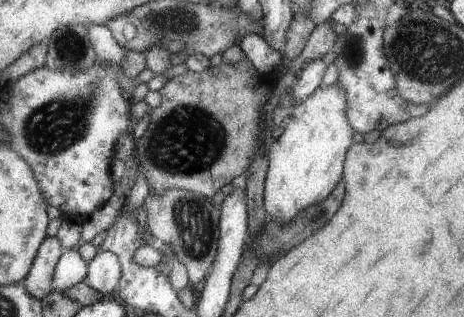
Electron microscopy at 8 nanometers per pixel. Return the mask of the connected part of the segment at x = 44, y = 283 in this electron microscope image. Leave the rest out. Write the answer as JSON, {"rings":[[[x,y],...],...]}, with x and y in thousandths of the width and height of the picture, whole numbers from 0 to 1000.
{"rings":[[[125,744],[103,748],[80,795],[63,868],[52,880],[58,918],[91,946],[116,918],[114,874],[134,804],[144,785],[131,773]]]}

